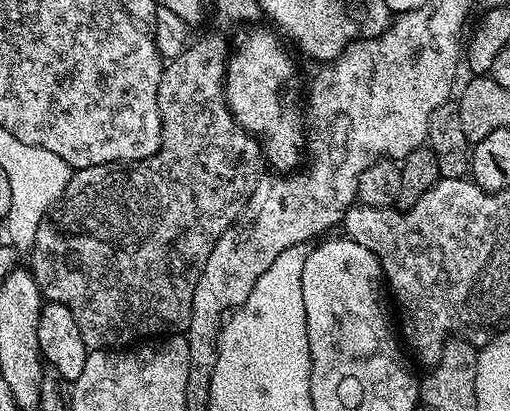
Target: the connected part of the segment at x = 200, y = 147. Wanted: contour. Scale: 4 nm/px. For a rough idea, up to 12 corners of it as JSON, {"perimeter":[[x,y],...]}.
{"perimeter":[[228,49],[162,67],[162,148],[74,170],[29,255],[87,351],[178,336],[264,168]]}

